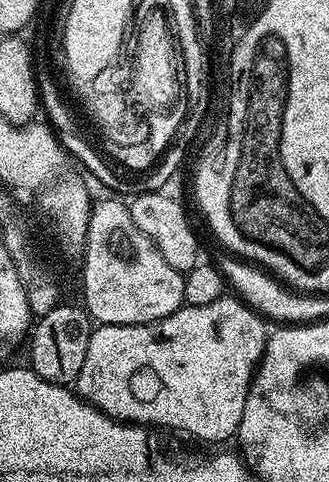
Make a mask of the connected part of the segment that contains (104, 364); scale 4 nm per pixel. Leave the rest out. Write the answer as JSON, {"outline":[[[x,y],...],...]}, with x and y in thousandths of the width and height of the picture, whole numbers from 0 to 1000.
{"outline":[[[684,616],[666,620],[663,624],[638,624],[638,633],[614,633],[611,637],[578,637],[556,635],[544,637],[529,649],[517,649],[517,658],[492,658],[480,666],[456,666],[453,670],[422,670],[419,674],[359,674],[356,670],[307,670],[301,674],[283,676],[280,697],[274,699],[274,716],[261,716],[261,749],[249,749],[249,774],[237,774],[231,793],[225,797],[228,817],[240,820],[255,834],[274,838],[280,844],[295,844],[313,861],[331,861],[337,869],[356,871],[371,878],[410,878],[416,882],[465,882],[462,878],[477,878],[486,886],[514,886],[523,894],[562,894],[571,902],[587,902],[596,911],[611,911],[620,919],[669,919],[657,923],[681,923],[690,911],[702,913],[717,900],[723,882],[736,873],[736,849],[748,849],[748,824],[754,822],[754,809],[766,797],[766,780],[781,761],[790,757],[790,745],[802,737],[802,714],[809,710],[809,685],[802,687],[802,674],[809,674],[805,664],[793,660],[790,654],[775,649],[763,639],[751,635],[742,627],[717,616]]]}

